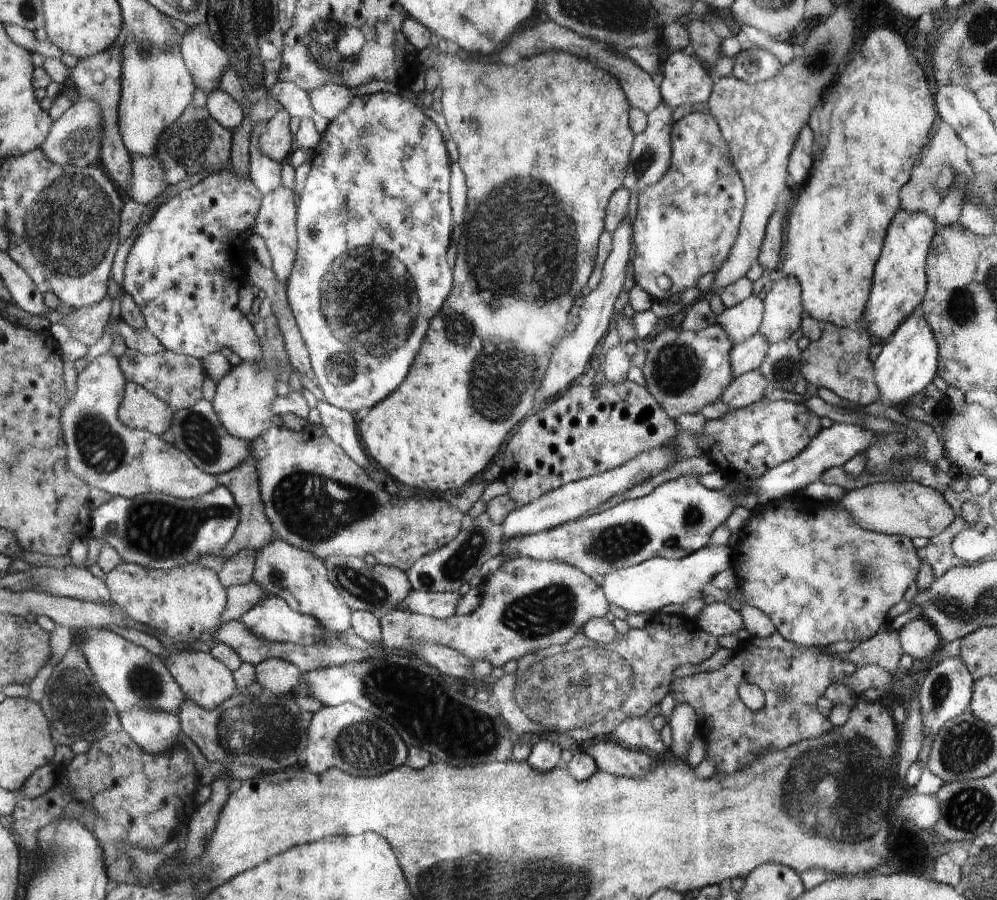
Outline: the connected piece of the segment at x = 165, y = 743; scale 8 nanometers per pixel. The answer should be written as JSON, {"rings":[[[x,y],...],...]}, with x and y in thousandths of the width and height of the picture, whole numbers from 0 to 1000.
{"rings":[[[130,786],[119,793],[124,813],[127,813],[136,827],[146,836],[159,837],[180,828],[178,818],[182,812],[182,799],[179,793],[146,786]]]}

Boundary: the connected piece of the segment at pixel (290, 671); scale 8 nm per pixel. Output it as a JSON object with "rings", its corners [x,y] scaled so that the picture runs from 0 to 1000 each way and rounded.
{"rings":[[[275,730],[259,737],[256,740],[256,750],[263,764],[269,771],[275,771],[278,774],[294,770],[304,752],[298,739]]]}

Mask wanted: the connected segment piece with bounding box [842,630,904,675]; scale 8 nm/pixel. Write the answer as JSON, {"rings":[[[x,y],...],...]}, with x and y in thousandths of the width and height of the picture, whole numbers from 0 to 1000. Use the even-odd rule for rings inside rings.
{"rings":[[[887,701],[865,712],[859,720],[847,728],[859,742],[881,739],[896,750],[902,750],[901,738],[906,724],[902,701]]]}

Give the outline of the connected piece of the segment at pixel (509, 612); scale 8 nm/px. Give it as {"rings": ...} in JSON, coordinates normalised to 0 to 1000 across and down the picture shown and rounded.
{"rings":[[[520,619],[502,628],[482,652],[482,670],[479,676],[468,683],[453,683],[438,688],[408,677],[397,676],[383,687],[380,692],[383,703],[383,718],[388,723],[408,723],[416,717],[433,714],[451,719],[461,727],[474,733],[491,734],[495,741],[520,733],[523,729],[538,726],[542,720],[550,720],[556,716],[567,717],[580,704],[587,693],[596,686],[606,686],[610,682],[610,669],[606,664],[605,653],[602,653],[595,641],[591,641],[583,632],[560,623],[537,623],[533,620]]]}

